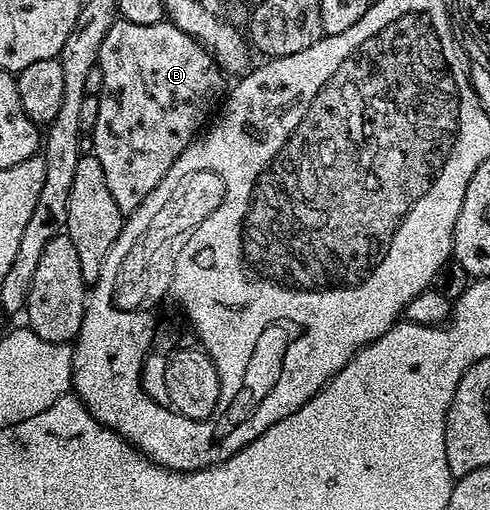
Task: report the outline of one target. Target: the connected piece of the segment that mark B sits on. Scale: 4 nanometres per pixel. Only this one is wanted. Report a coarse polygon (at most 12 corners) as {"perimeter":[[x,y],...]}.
{"perimeter":[[167,19],[102,38],[91,155],[123,212],[165,183],[226,76]]}

